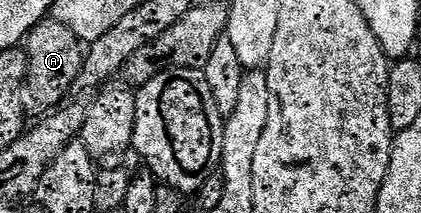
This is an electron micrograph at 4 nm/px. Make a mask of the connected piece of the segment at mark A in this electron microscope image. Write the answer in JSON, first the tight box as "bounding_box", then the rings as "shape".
{"bounding_box":[23,16,85,111],"shape":[[[48,16],[27,33],[25,53],[27,79],[23,82],[24,111],[47,109],[50,111],[58,107],[68,97],[66,94],[72,93],[77,76],[81,72],[85,53],[84,43],[80,42],[77,36],[73,36],[73,32],[65,28],[65,24],[61,24],[53,16]]]}

